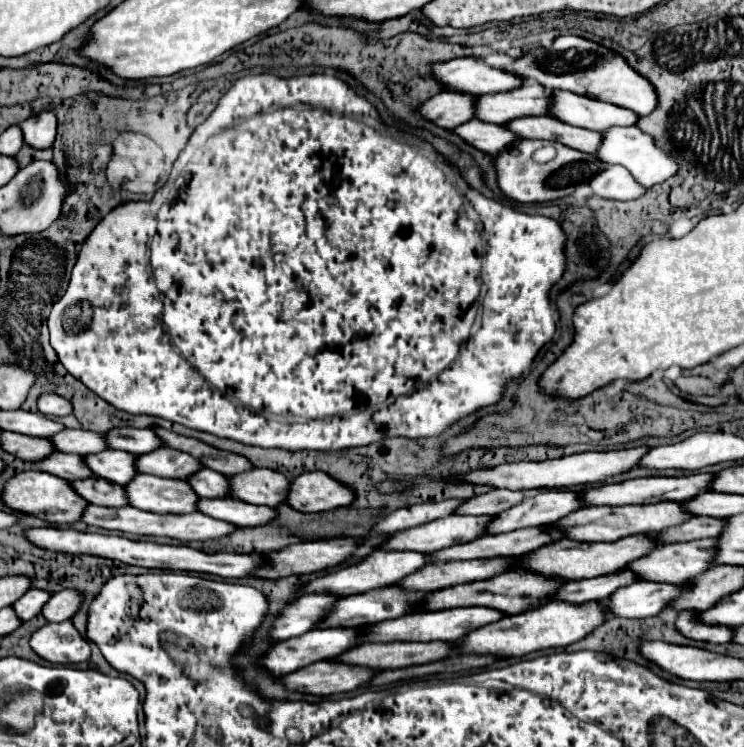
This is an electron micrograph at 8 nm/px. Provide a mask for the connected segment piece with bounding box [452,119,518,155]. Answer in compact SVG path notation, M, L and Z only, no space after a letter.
M470 119L468 123L458 125L456 129L452 129L454 135L458 135L460 139L464 139L468 145L476 147L478 151L484 153L496 153L502 151L510 145L510 141L514 143L518 137L510 135L510 131L506 131L500 125L488 125L488 123L478 123L476 119Z

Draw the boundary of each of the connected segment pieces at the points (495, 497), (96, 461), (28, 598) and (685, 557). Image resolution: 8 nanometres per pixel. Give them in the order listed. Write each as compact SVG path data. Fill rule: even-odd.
M492 489L488 493L476 495L462 503L460 507L454 509L454 515L498 515L514 503L520 503L524 499L522 493L512 493L512 491L502 491L502 489Z
M112 449L82 457L82 461L92 471L94 477L106 479L116 485L126 485L136 475L134 467L130 465L130 459L134 459L134 455L126 451L112 451Z
M28 589L18 603L14 603L14 613L20 621L28 621L32 617L36 617L40 613L40 609L44 607L44 603L50 599L50 595L46 595L46 591L38 591L38 589Z
M700 539L700 541L690 541L690 543L672 543L672 545L656 547L656 551L650 551L648 555L628 563L626 569L632 571L638 581L684 583L686 579L692 579L694 575L710 569L712 567L710 559L714 559L714 539Z

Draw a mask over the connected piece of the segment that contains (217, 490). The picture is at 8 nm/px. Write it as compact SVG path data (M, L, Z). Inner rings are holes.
M200 469L200 471L192 473L186 479L186 483L192 487L192 491L198 497L208 497L208 499L230 497L230 493L226 493L226 477L210 471L210 469Z

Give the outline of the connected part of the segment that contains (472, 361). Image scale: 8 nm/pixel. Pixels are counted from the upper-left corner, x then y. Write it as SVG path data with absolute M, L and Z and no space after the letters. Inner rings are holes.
M260 73L238 79L220 99L212 115L196 127L188 145L176 159L168 183L156 191L152 201L130 201L112 209L106 219L98 223L98 229L92 231L90 239L86 239L72 269L70 285L64 297L54 303L48 317L50 345L60 363L90 391L122 411L162 417L244 445L282 447L288 451L338 451L370 445L386 435L410 439L440 435L460 417L496 403L502 395L504 383L524 375L538 349L552 341L556 333L556 315L548 303L548 293L566 267L562 251L566 237L550 217L518 213L510 205L486 199L470 189L460 171L429 143L421 141L419 145L404 145L392 139L390 131L385 131L385 128L377 110L336 77L300 75L280 79L272 73ZM324 157L334 157L334 163L338 165L336 175L322 169ZM476 218L480 218L482 231L478 231ZM480 233L486 241L484 257ZM480 277L488 287L484 295L482 329L470 335L476 317L474 301L480 293ZM230 395L236 395L242 405L238 405L236 399L230 399Z

